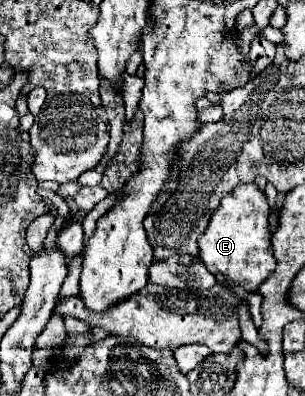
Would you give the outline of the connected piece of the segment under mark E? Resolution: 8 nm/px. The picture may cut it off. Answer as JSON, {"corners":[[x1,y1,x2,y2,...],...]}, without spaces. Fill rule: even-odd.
{"corners":[[254,183,238,185,220,201,220,207,214,211,206,233,200,237,200,259,212,275,218,273,218,277,224,279,218,283,224,287,242,287,254,293,258,291,262,279,266,281,270,271,274,271,276,259,272,255,268,215,270,207,266,195]]}

